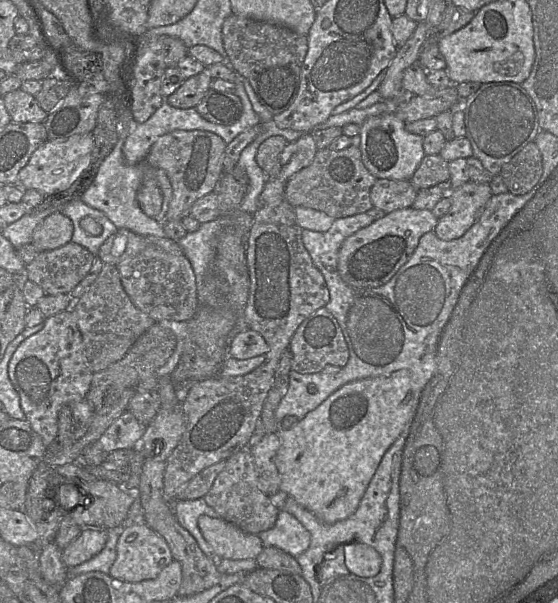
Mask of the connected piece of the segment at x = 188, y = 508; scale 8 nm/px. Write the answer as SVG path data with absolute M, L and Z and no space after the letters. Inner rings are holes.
M204 498L177 500L173 503L173 511L179 524L194 537L204 554L213 558L212 548L208 545L198 527L198 518L202 515L218 518L218 513L208 506Z

